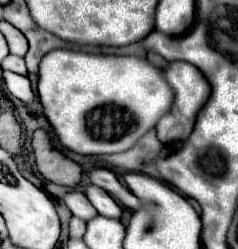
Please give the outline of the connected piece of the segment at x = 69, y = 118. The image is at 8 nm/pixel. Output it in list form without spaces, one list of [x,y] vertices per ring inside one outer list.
[[[56,49],[40,61],[38,81],[44,115],[70,151],[126,151],[172,105],[172,89],[158,67],[138,57],[90,55]]]

